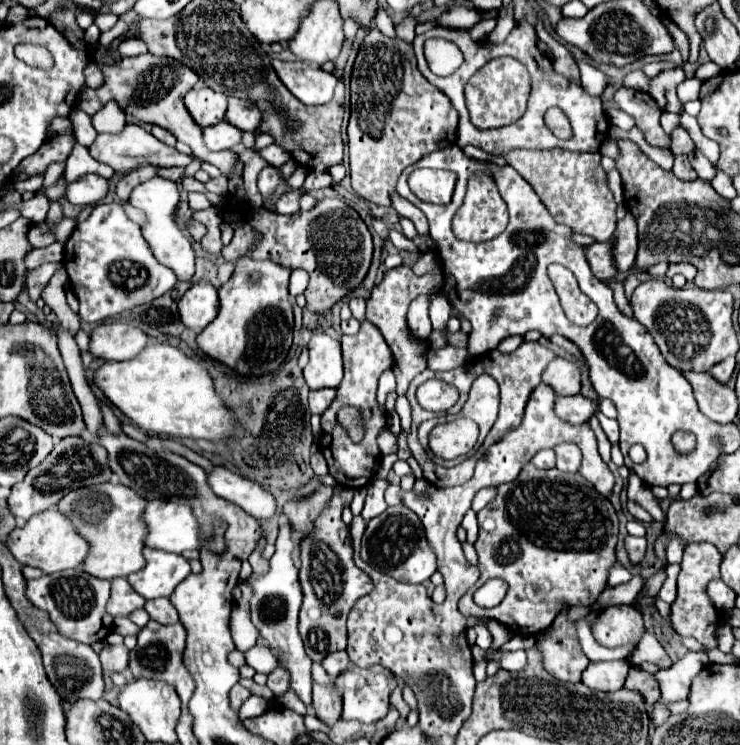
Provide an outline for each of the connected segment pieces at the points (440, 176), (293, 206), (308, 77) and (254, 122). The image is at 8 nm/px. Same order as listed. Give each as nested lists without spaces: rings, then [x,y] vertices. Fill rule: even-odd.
[[[415,170],[409,176],[411,192],[429,204],[449,204],[457,174],[451,170]]]
[[[291,190],[285,192],[277,202],[275,202],[275,210],[281,214],[293,214],[299,210],[299,190]]]
[[[273,60],[273,68],[279,80],[287,86],[287,90],[309,106],[321,106],[331,102],[333,90],[339,82],[335,74],[329,74],[321,68],[313,68],[305,62],[285,62]]]
[[[229,98],[229,108],[225,116],[227,122],[241,128],[243,132],[255,132],[263,120],[261,110],[255,108],[255,104],[251,104],[249,100],[241,100],[241,98]]]

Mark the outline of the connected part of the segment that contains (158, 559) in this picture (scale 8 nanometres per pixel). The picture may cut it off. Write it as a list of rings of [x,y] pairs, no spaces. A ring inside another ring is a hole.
[[[145,548],[143,556],[147,560],[147,566],[135,574],[129,574],[127,580],[133,586],[133,590],[145,600],[171,596],[175,586],[191,574],[189,560],[181,554]]]

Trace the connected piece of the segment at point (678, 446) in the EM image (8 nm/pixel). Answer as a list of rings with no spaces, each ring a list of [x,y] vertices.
[[[677,432],[673,436],[673,446],[677,452],[691,452],[693,444],[695,444],[695,440],[693,440],[693,434],[689,434],[689,432]]]

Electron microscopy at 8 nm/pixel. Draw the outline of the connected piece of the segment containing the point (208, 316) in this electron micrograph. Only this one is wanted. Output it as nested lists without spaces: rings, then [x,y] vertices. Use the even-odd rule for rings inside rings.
[[[193,284],[179,300],[179,314],[187,328],[201,332],[209,322],[215,320],[219,312],[217,288],[213,284]]]

